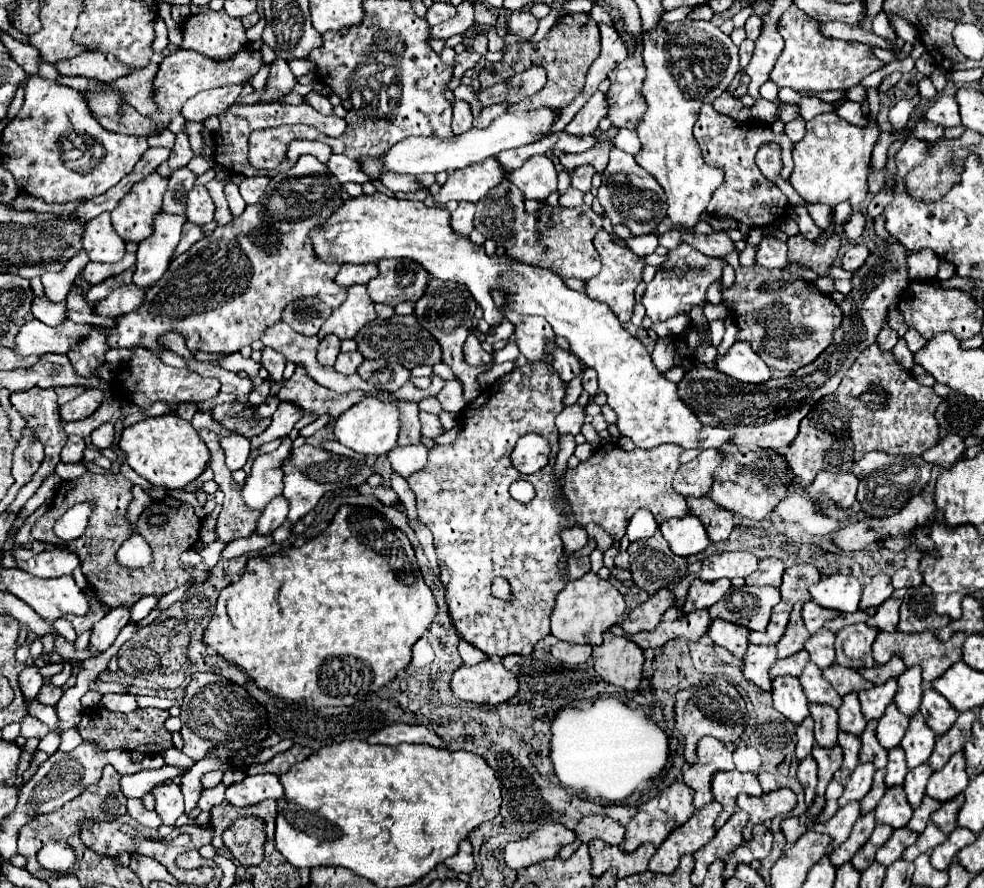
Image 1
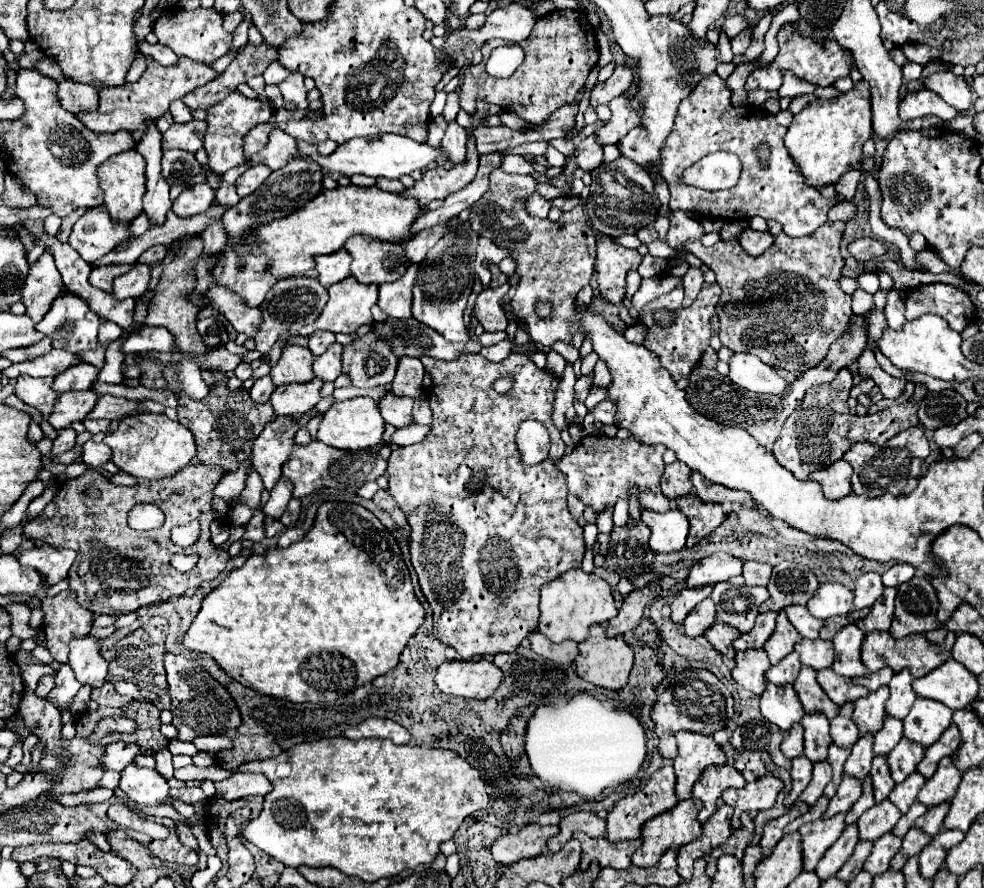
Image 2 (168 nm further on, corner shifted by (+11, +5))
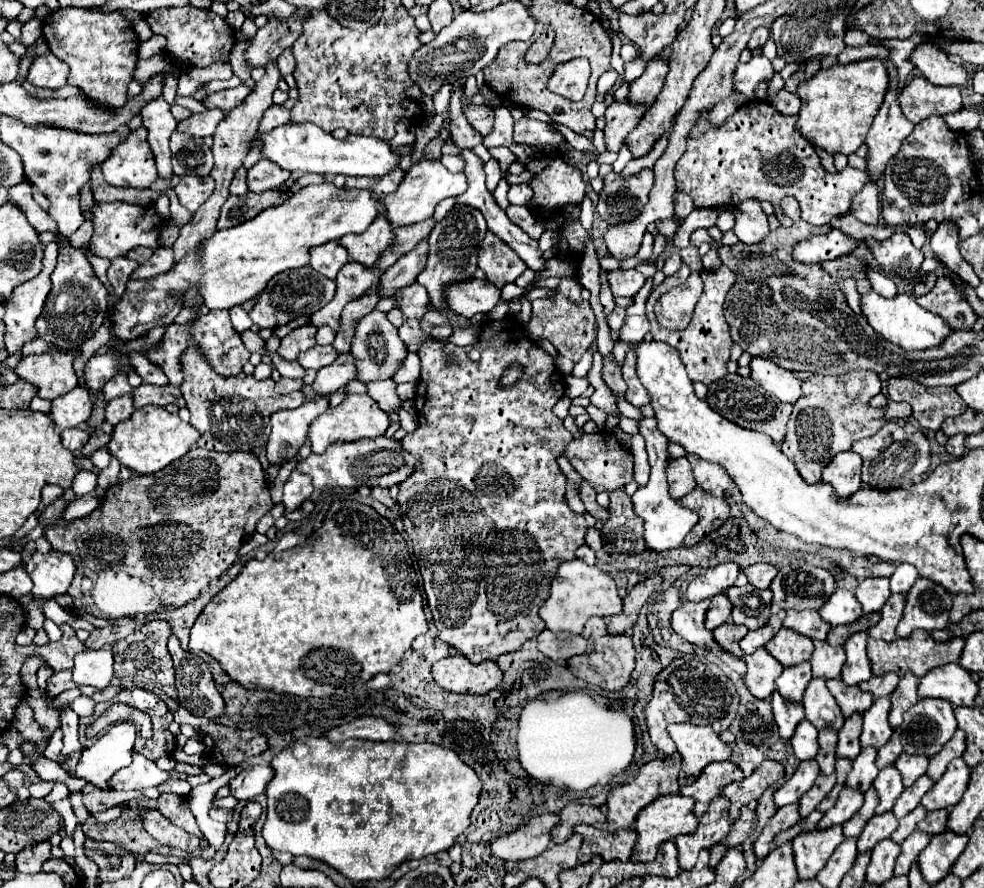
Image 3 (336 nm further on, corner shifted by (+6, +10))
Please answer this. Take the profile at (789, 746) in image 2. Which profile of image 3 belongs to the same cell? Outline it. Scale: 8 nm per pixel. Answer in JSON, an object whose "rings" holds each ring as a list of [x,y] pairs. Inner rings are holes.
{"rings":[[[806,719],[798,723],[794,737],[790,739],[792,747],[794,747],[794,755],[800,761],[808,761],[814,759],[818,753],[818,729],[812,727],[812,723],[808,723]]]}

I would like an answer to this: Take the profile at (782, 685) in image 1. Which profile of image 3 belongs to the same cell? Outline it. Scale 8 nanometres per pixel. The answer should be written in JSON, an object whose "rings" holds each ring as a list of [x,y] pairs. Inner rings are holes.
{"rings":[[[774,691],[772,693],[772,709],[774,709],[774,719],[778,723],[780,737],[784,741],[788,741],[794,735],[796,725],[804,719],[804,707],[790,703],[778,691]]]}

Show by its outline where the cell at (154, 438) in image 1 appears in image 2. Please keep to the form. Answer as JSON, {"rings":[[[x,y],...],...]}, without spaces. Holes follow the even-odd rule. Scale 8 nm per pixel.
{"rings":[[[141,412],[141,414],[127,416],[119,422],[119,430],[105,436],[103,442],[111,448],[113,452],[111,460],[123,472],[143,480],[159,480],[159,478],[175,476],[197,456],[193,434],[179,422],[169,420],[165,414]]]}

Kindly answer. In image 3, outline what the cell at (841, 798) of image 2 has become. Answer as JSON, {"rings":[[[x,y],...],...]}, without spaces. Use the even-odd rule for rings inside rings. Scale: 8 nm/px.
{"rings":[[[844,787],[838,795],[838,801],[832,809],[824,813],[824,817],[818,823],[818,829],[828,829],[832,825],[844,825],[864,803],[864,795],[860,791]]]}

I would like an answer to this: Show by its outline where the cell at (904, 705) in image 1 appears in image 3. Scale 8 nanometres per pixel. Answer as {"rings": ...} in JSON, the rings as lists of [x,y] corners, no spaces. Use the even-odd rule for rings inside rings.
{"rings":[[[910,673],[904,675],[896,687],[896,691],[892,693],[892,709],[890,709],[890,727],[896,729],[900,727],[902,723],[902,715],[904,711],[908,711],[912,705],[918,703],[918,695],[916,695],[916,689],[918,689],[918,679],[912,677]]]}

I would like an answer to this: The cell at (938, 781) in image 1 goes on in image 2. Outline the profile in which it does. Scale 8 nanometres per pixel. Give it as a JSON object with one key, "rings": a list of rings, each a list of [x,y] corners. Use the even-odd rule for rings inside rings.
{"rings":[[[945,756],[939,762],[935,774],[919,790],[917,800],[925,806],[935,806],[935,804],[947,802],[955,796],[959,782],[961,782],[961,772],[955,768],[953,760],[949,756]]]}

